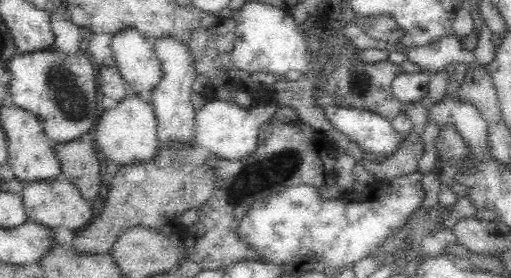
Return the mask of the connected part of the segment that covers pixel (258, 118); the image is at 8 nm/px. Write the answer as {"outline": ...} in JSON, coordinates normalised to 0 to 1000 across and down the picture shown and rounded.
{"outline":[[[413,360],[397,374],[397,388],[384,399],[384,525],[409,540],[411,554],[429,565],[432,576],[464,583],[483,561],[491,561],[503,540],[507,518],[509,460],[524,439],[538,410],[546,378],[532,371],[507,374],[503,385],[477,392],[464,371]]]}

